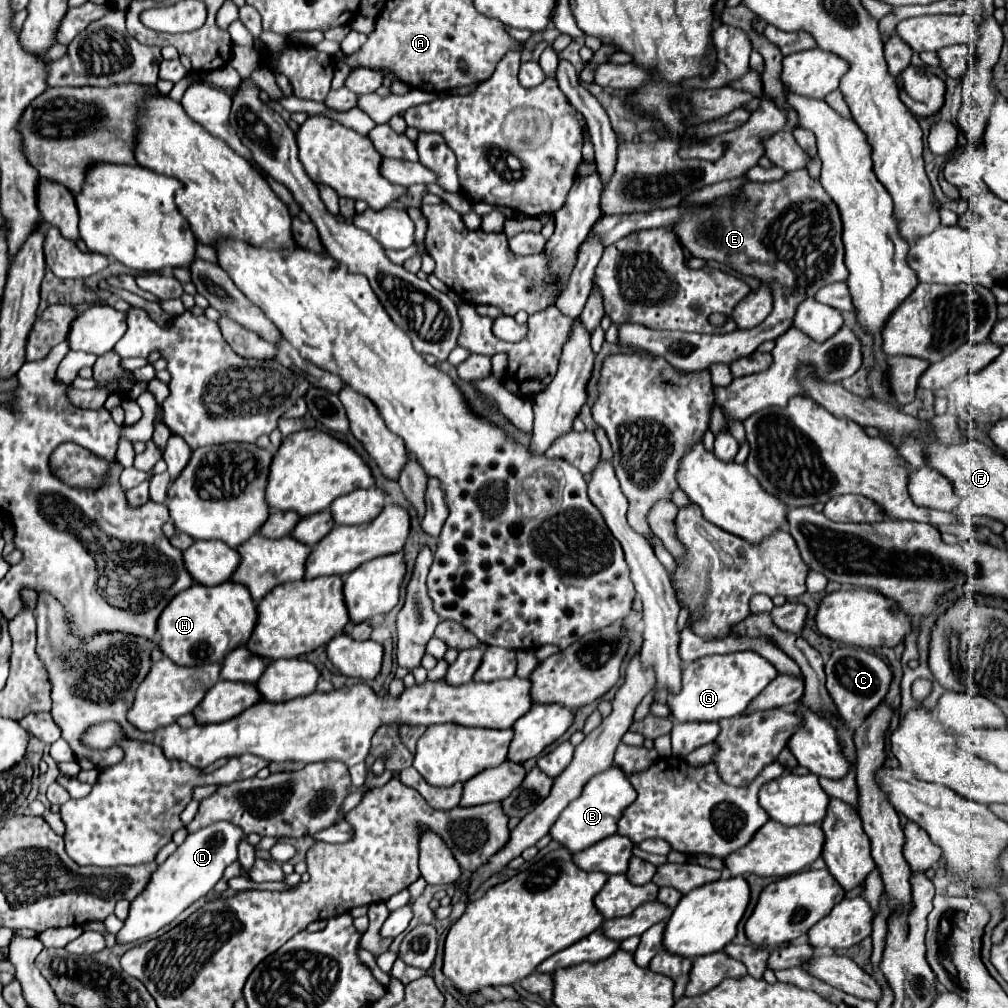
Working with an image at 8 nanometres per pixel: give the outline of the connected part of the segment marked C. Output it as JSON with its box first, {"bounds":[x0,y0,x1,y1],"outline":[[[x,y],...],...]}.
{"bounds":[825,646,891,728],"outline":[[[853,646],[833,650],[831,658],[825,662],[825,674],[827,674],[825,686],[837,708],[839,718],[853,728],[857,728],[883,702],[891,684],[891,670],[887,668],[887,664],[877,654]]]}

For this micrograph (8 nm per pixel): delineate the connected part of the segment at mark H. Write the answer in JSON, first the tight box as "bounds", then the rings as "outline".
{"bounds":[159,580,257,666],"outline":[[[227,580],[219,586],[193,584],[179,592],[159,618],[159,648],[179,666],[203,666],[223,660],[231,650],[243,646],[257,624],[257,606],[239,582]]]}

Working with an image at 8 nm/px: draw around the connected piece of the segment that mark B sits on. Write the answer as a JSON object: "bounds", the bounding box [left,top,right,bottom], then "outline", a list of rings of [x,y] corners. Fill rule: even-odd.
{"bounds":[551,766,637,852],"outline":[[[611,766],[603,774],[595,774],[585,786],[579,798],[575,798],[557,818],[557,822],[551,828],[551,838],[557,840],[559,844],[567,846],[571,852],[581,852],[599,840],[613,836],[617,832],[617,822],[627,806],[631,806],[637,798],[635,788],[631,786],[629,778],[625,776],[623,770],[617,766]]]}

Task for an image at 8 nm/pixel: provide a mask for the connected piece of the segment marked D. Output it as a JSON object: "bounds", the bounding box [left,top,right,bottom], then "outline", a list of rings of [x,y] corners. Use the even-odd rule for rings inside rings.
{"bounds":[115,822,243,944],"outline":[[[215,822],[203,830],[191,832],[187,840],[151,874],[145,890],[131,902],[129,916],[123,922],[123,928],[115,934],[117,944],[139,942],[151,938],[163,926],[173,922],[187,906],[213,890],[221,880],[223,870],[237,860],[237,846],[243,838],[243,830],[231,822]]]}

